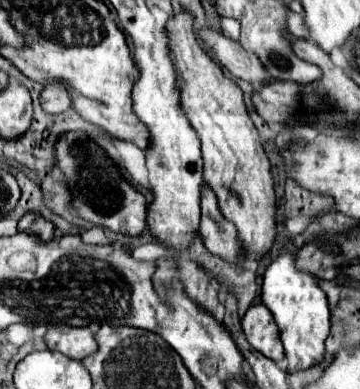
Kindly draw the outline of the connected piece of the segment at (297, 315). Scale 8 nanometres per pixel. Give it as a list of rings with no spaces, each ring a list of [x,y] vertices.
[[[282,253],[268,265],[262,283],[262,301],[280,327],[288,371],[306,369],[314,361],[320,361],[324,355],[324,341],[330,333],[330,309],[326,293],[320,289],[316,277],[296,267],[294,253]]]

